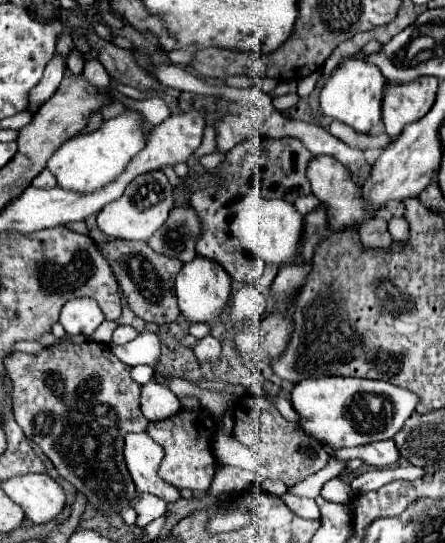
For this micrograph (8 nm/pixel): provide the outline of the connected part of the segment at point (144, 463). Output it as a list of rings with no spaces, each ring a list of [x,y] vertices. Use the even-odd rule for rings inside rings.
[[[146,431],[142,433],[128,433],[124,445],[124,459],[128,471],[136,483],[138,491],[148,491],[162,497],[168,503],[174,503],[180,493],[172,485],[158,479],[156,471],[164,457],[162,445],[158,445]]]

